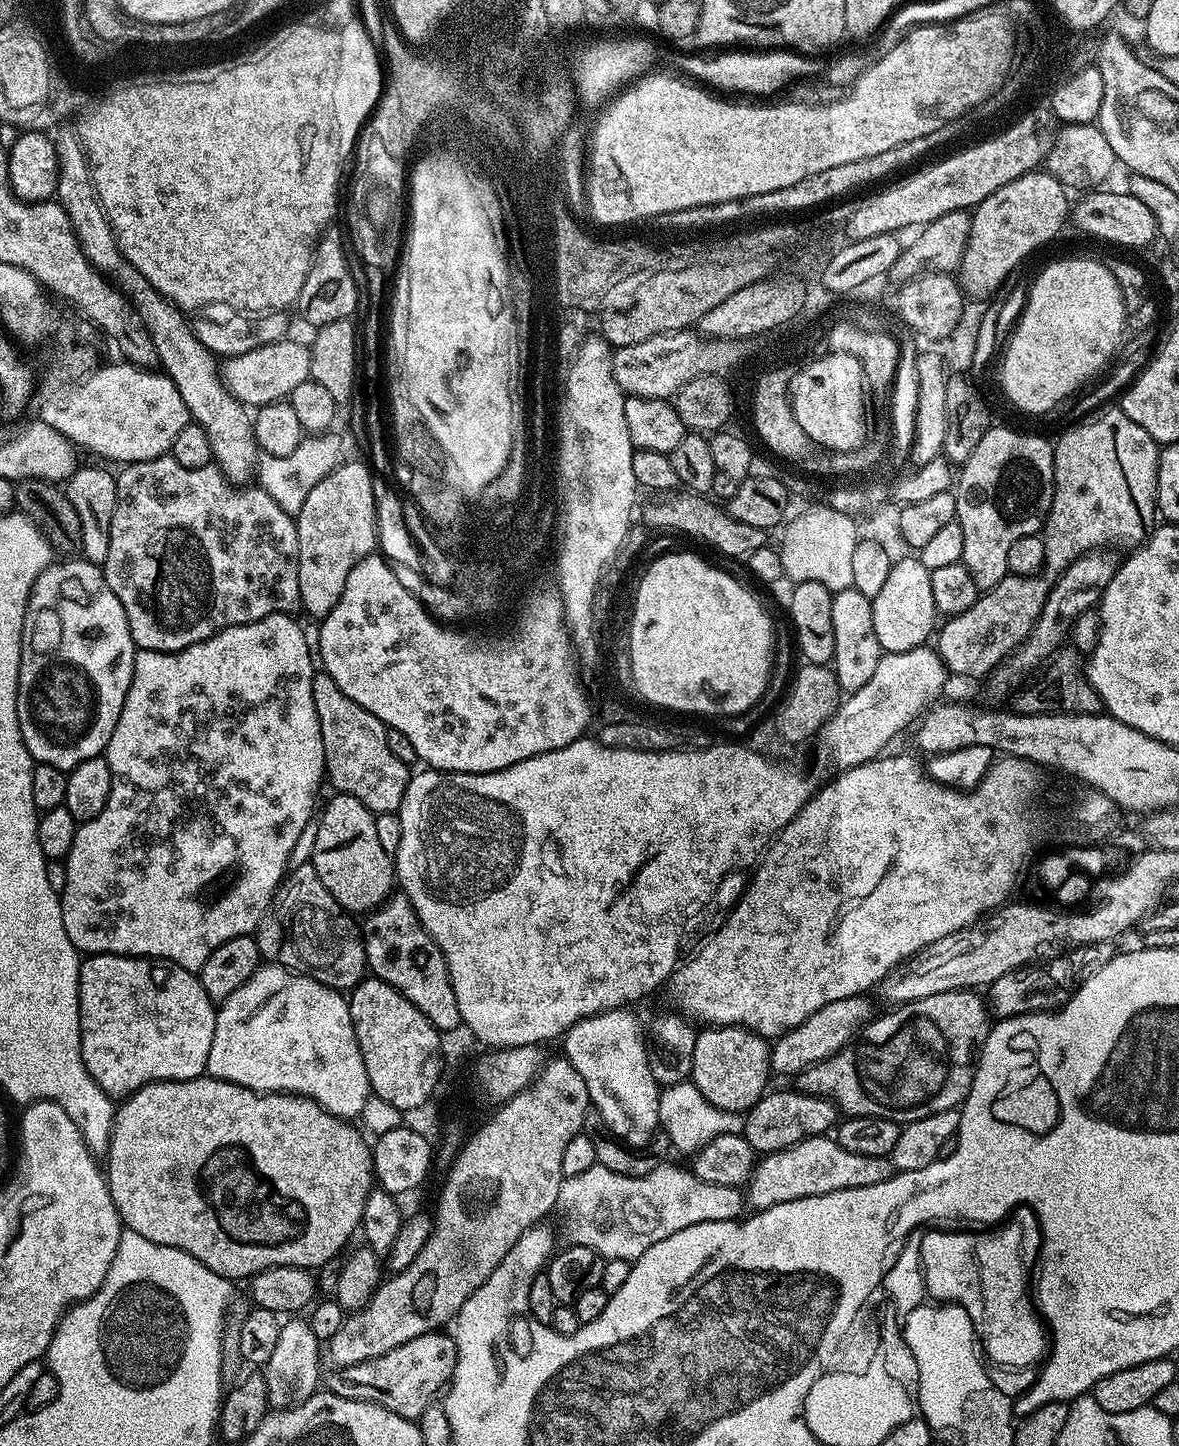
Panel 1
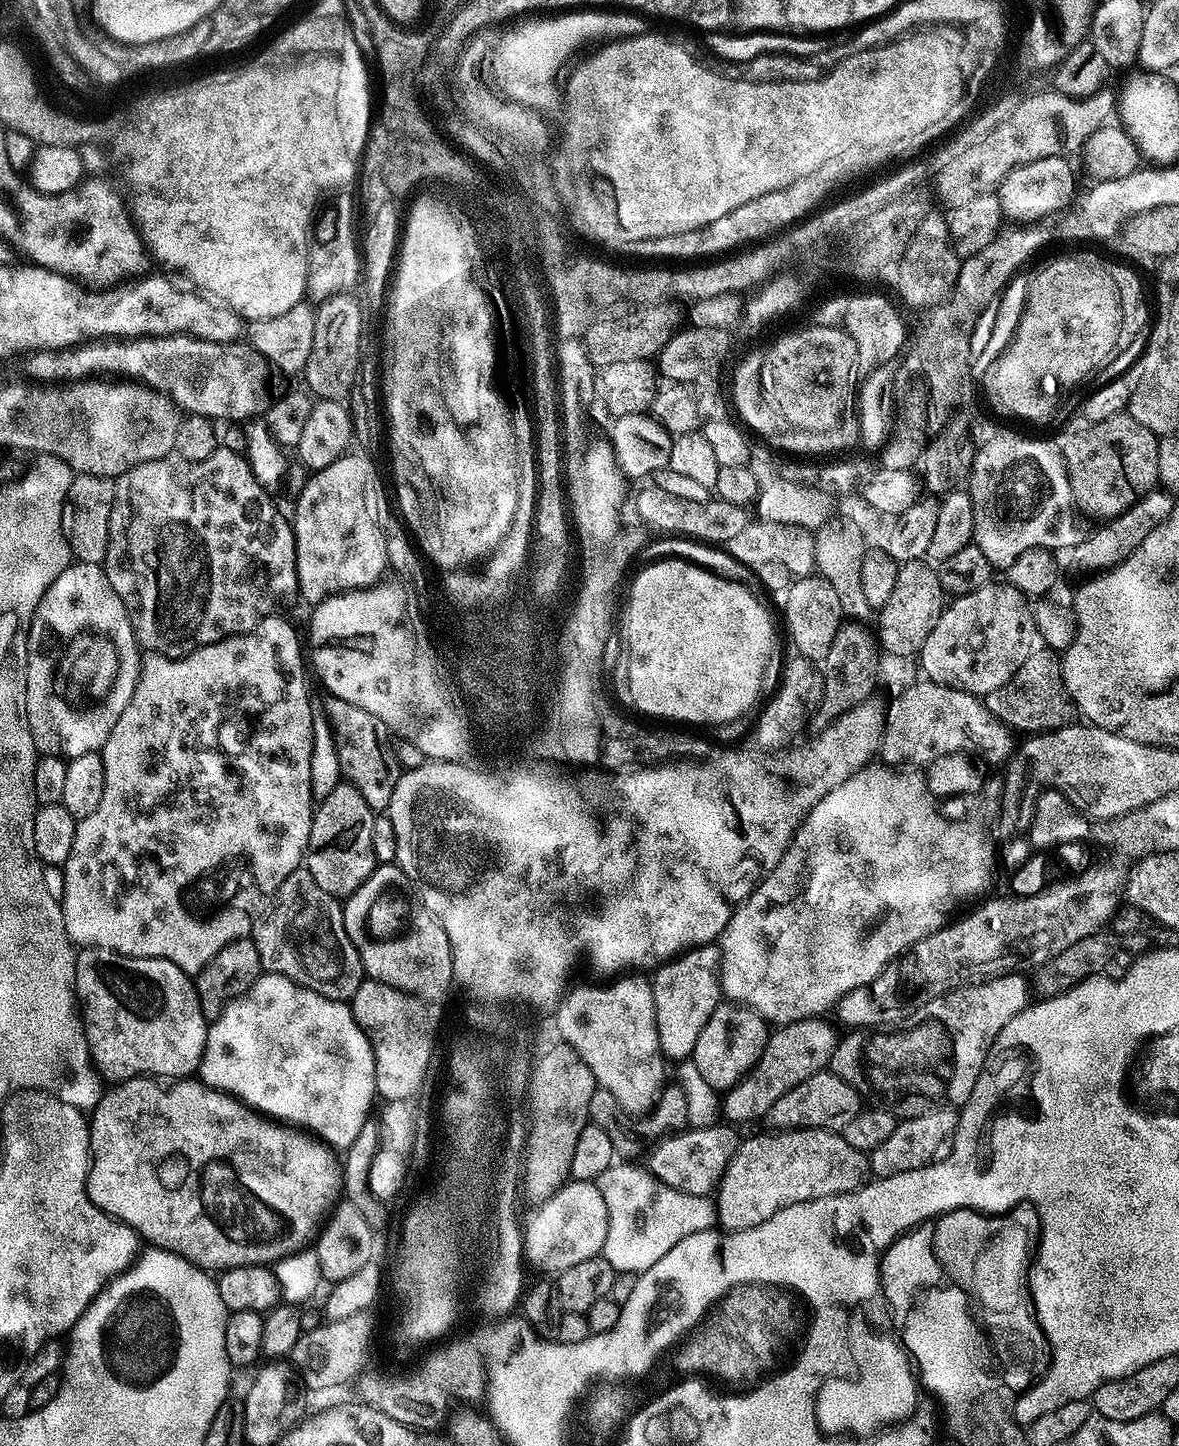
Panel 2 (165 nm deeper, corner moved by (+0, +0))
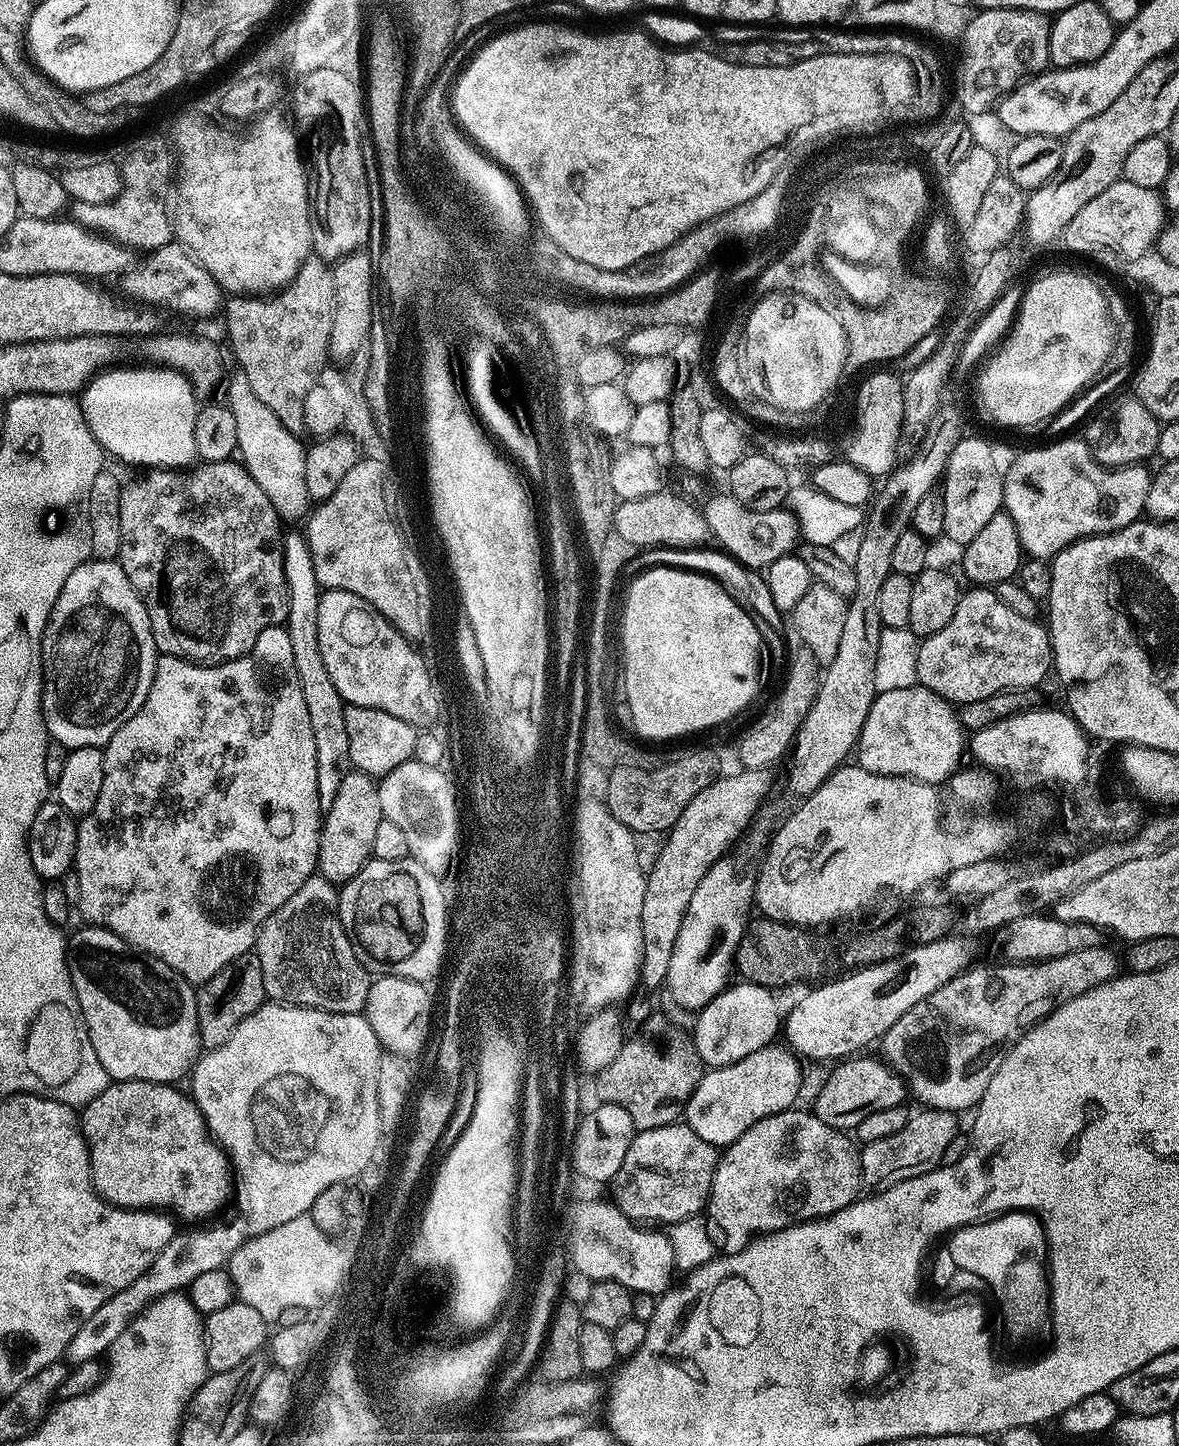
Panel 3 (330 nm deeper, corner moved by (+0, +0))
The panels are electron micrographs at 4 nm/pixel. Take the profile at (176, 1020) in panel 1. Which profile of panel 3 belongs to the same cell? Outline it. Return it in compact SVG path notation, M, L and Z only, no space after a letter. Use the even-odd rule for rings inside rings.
M95 926L83 927L66 940L68 973L84 1016L90 1046L94 1046L94 1054L98 1054L98 1062L102 1062L108 1077L113 1081L145 1080L170 1085L180 1082L176 1080L183 1076L185 1079L202 1052L196 1013L197 989L166 966L166 962L130 948L118 934Z

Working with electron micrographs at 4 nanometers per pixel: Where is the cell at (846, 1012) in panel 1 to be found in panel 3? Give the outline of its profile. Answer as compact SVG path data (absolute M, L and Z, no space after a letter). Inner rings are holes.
M769 1046L746 1054L742 1062L705 1071L698 1082L694 1094L684 1107L683 1119L704 1142L717 1146L727 1146L738 1138L754 1122L770 1118L779 1112L789 1111L800 1096L800 1083L804 1076L800 1073L801 1057L787 1047Z

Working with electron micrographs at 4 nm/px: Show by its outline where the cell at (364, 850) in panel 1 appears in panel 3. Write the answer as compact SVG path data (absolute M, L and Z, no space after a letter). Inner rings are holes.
M348 772L342 778L342 786L338 786L338 794L334 794L334 802L322 816L320 849L316 855L319 875L337 886L353 880L373 859L374 833L378 831L378 822L384 819L377 781L365 772Z

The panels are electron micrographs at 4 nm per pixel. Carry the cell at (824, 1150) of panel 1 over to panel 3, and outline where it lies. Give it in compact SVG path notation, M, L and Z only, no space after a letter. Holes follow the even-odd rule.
M796 1111L754 1122L717 1159L706 1216L714 1228L716 1223L725 1253L741 1252L756 1237L792 1224L832 1216L861 1195L860 1153L853 1137L826 1126L815 1111Z

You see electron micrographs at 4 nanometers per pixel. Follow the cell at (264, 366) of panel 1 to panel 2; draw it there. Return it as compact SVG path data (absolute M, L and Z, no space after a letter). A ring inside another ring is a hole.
M177 334L175 336L137 336L135 338L97 338L89 340L83 344L77 344L71 348L42 348L32 350L23 357L24 372L29 381L32 382L75 382L77 380L87 380L89 378L135 378L139 383L148 385L149 388L155 388L157 392L167 392L168 396L176 404L177 409L183 410L188 414L198 416L208 416L214 421L223 422L223 420L242 420L247 421L249 418L255 417L260 407L265 407L264 399L268 396L268 372L270 373L270 365L265 360L259 350L252 347L247 342L233 342L230 344L220 344L210 340L200 340L197 336L189 336L187 334Z

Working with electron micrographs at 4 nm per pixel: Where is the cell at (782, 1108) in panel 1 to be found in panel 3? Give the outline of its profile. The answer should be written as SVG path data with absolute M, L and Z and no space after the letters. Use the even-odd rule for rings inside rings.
M848 1058L843 1062L837 1063L836 1068L824 1080L824 1085L816 1092L816 1105L814 1111L826 1126L834 1126L841 1130L854 1130L862 1118L867 1118L870 1114L875 1114L877 1110L886 1110L890 1106L904 1104L906 1100L906 1089L903 1080L884 1063L883 1059L860 1060L864 1058Z

